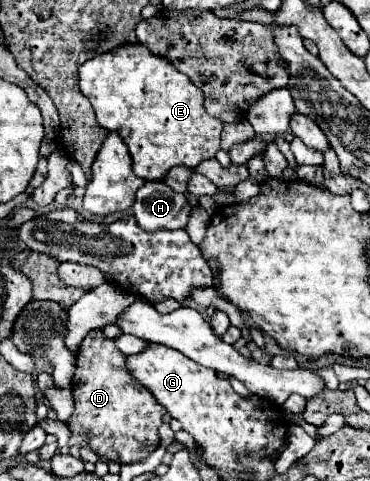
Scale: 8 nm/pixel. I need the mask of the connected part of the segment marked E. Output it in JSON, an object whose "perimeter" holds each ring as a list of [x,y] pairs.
{"perimeter":[[[137,43],[133,47],[119,47],[109,55],[97,55],[97,59],[87,61],[79,67],[79,87],[81,93],[91,101],[99,127],[107,131],[117,131],[127,145],[133,171],[137,177],[147,181],[161,181],[169,173],[169,169],[177,165],[197,167],[205,159],[213,159],[219,151],[219,139],[223,131],[223,123],[211,117],[203,107],[201,89],[189,83],[187,75],[181,75],[173,65],[157,59],[145,45]]]}

